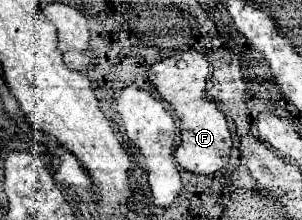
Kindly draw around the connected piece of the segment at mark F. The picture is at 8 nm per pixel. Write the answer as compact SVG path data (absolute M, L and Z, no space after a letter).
M181 52L177 56L155 62L149 68L149 80L155 84L161 98L175 108L181 120L183 142L175 150L175 158L189 172L191 168L197 168L197 174L201 176L209 176L221 170L227 164L233 148L225 114L217 108L213 100L207 98L207 74L209 74L209 60L199 52Z

